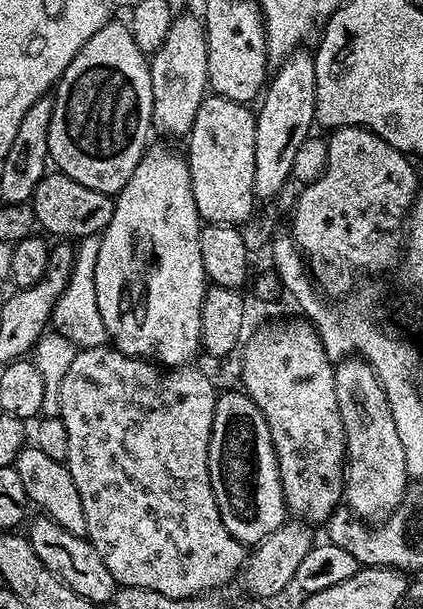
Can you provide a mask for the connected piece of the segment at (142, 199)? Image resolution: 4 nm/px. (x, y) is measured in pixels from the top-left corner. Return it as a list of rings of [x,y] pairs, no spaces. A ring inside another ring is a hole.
[[[148,146],[146,153],[141,157],[137,169],[133,169],[133,177],[114,196],[115,208],[109,225],[101,233],[101,250],[97,253],[97,269],[95,270],[95,284],[97,285],[97,309],[101,309],[101,321],[105,321],[108,340],[116,351],[132,355],[138,359],[154,361],[164,368],[186,367],[192,362],[195,354],[200,354],[201,348],[201,301],[205,297],[209,280],[203,262],[201,261],[201,245],[199,244],[199,232],[201,220],[197,213],[197,201],[193,201],[193,185],[191,174],[187,168],[187,160],[179,155],[171,147]]]

